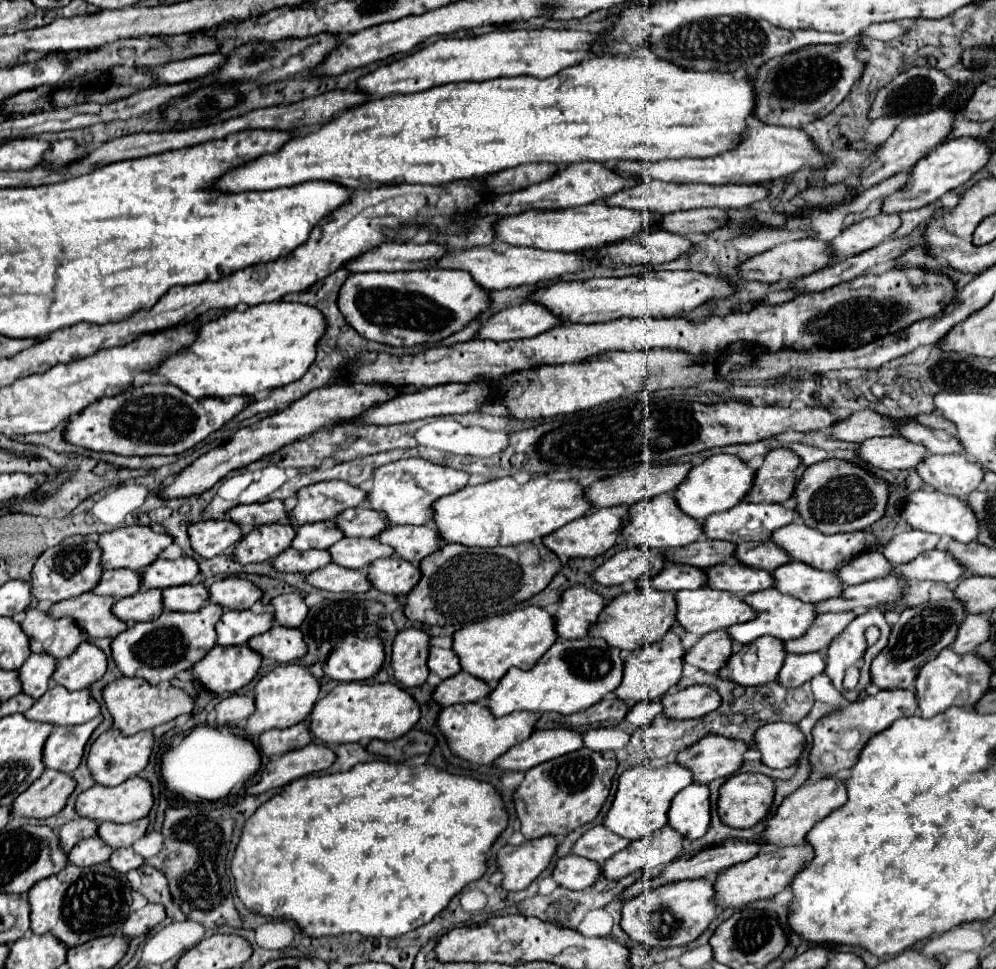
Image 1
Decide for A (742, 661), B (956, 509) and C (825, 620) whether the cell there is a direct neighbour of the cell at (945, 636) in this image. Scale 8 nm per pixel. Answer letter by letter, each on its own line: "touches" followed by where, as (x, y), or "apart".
A: apart
B: apart
C: apart

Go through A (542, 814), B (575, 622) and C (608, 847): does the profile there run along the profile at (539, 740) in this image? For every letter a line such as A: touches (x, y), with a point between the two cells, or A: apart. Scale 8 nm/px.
A: touches (554, 757)
B: apart
C: apart

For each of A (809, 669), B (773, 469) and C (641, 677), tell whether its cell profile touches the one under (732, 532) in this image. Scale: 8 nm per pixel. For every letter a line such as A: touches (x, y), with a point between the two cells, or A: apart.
A: apart
B: touches (763, 502)
C: apart

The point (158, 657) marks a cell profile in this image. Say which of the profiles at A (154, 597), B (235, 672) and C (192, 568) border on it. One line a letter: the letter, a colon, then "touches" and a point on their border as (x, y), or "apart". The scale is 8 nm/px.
A: touches (146, 620)
B: touches (202, 658)
C: apart

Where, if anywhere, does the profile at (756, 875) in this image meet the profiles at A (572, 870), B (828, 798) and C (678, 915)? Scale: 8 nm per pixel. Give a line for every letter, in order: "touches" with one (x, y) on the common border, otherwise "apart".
A: apart
B: touches (789, 845)
C: touches (715, 893)

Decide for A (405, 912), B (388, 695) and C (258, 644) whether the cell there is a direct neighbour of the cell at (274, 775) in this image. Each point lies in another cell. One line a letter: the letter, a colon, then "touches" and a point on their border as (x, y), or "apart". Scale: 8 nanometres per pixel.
A: touches (300, 777)
B: touches (323, 742)
C: apart

